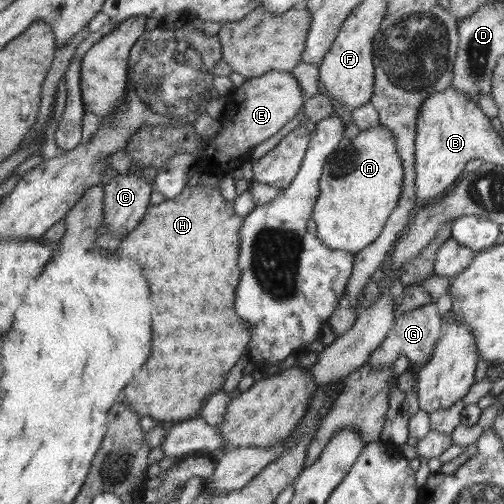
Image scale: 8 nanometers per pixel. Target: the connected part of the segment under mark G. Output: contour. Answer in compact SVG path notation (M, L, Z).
M429 302L415 308L414 310L402 313L395 317L390 332L386 335L384 342L374 349L374 352L367 362L373 369L390 367L399 356L405 356L413 365L429 360L436 340L442 335L442 317L438 313L436 302Z

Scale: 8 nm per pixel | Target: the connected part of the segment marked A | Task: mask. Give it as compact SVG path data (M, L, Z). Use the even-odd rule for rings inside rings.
M380 124L360 131L353 138L344 138L342 144L327 156L319 180L320 194L311 215L317 224L317 237L330 250L343 250L352 255L374 242L400 200L403 174L403 162L397 153L396 141L389 128Z

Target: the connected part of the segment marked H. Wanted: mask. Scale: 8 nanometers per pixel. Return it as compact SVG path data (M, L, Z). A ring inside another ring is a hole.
M206 179L195 186L186 185L174 198L165 198L156 205L150 204L143 220L121 239L120 254L136 260L142 266L154 300L152 354L144 364L142 372L138 374L136 392L134 384L128 384L124 388L126 402L130 406L134 406L134 402L138 406L148 406L148 408L132 408L140 416L148 414L150 418L159 421L186 421L196 418L204 398L222 390L226 374L236 366L244 350L248 350L250 332L234 312L234 296L240 280L238 244L240 244L239 232L242 225L243 219L234 212L233 203L222 197L212 179Z

